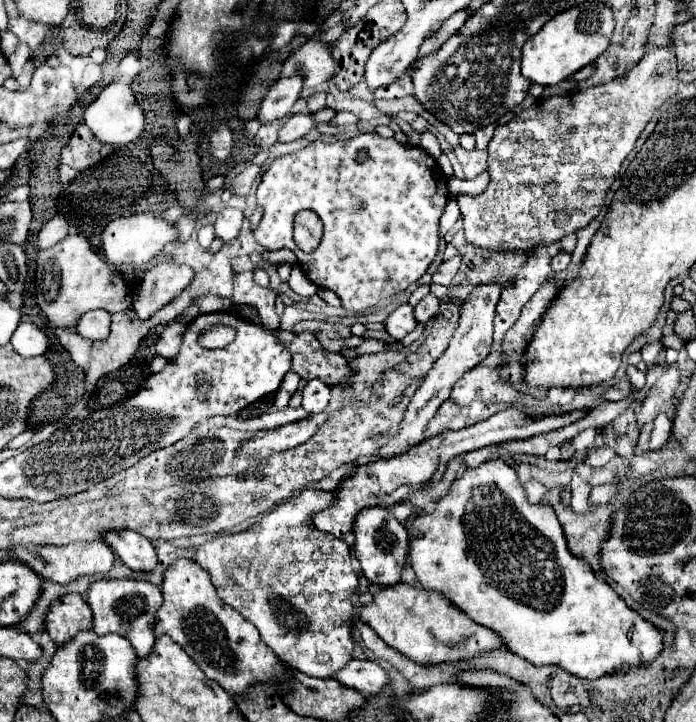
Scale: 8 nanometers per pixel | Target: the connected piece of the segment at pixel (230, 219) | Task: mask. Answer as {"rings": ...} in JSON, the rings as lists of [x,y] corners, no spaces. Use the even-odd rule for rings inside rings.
{"rings":[[[228,208],[226,211],[220,211],[216,218],[216,224],[214,224],[216,238],[220,238],[224,244],[230,244],[240,234],[243,220],[244,214],[239,209]]]}

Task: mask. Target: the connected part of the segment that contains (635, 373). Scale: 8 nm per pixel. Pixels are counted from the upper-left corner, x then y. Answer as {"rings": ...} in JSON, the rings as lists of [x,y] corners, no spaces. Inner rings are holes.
{"rings":[[[628,366],[628,368],[626,368],[626,376],[628,376],[630,384],[632,384],[632,392],[640,390],[640,388],[644,386],[644,382],[646,382],[646,374],[640,372],[636,366]]]}

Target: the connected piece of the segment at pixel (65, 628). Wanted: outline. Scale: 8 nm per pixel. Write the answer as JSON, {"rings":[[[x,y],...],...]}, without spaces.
{"rings":[[[78,594],[54,600],[46,610],[46,632],[56,644],[64,644],[78,630],[90,630],[90,608]]]}

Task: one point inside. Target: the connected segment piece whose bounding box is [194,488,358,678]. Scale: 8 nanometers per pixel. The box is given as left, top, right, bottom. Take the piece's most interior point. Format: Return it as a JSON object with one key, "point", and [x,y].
{"point":[295,584]}

